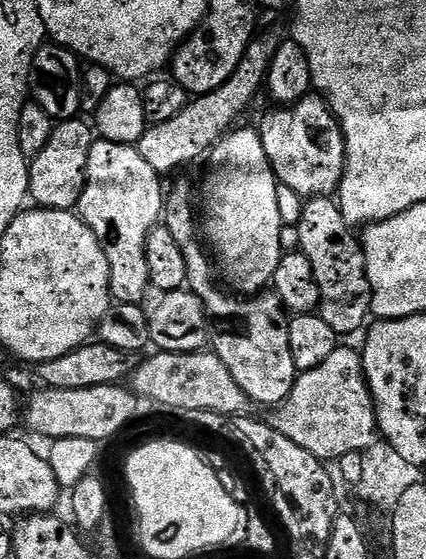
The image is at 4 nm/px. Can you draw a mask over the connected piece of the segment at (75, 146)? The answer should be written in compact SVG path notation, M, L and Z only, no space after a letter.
M82 118L73 120L57 121L52 130L52 138L48 138L48 146L40 150L30 161L30 195L29 199L39 208L51 208L61 212L69 212L77 209L80 198L84 194L86 185L86 171L88 170L88 154L92 150L96 139L96 132L89 123L86 124Z

